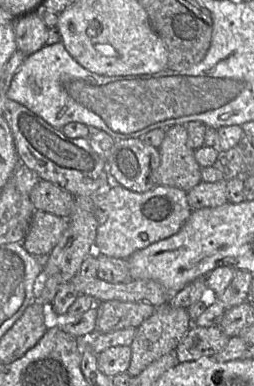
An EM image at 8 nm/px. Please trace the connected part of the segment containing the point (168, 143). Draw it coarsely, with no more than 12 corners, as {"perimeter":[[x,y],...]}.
{"perimeter":[[184,125],[166,129],[157,148],[156,185],[189,191],[201,166]]}

